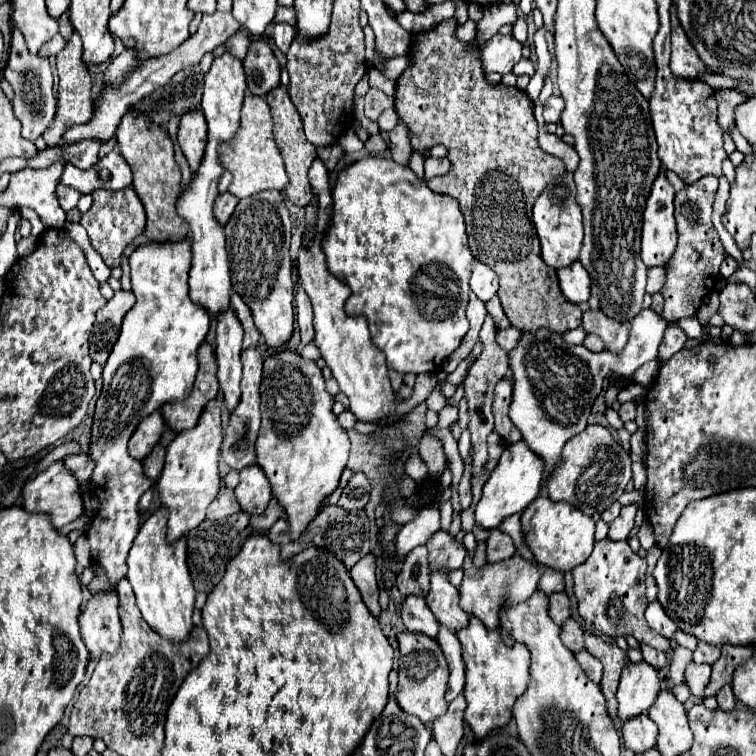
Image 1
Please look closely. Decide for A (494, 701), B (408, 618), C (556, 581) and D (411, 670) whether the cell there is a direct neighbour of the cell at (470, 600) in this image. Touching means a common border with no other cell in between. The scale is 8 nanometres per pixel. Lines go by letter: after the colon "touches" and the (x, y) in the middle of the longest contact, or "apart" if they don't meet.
A: touches (482, 623)
B: apart
C: touches (540, 577)
D: apart

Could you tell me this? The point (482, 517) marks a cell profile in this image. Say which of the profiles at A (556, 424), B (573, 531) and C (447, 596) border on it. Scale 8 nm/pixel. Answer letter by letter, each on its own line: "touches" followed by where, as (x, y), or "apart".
A: touches (538, 457)
B: touches (531, 502)
C: apart

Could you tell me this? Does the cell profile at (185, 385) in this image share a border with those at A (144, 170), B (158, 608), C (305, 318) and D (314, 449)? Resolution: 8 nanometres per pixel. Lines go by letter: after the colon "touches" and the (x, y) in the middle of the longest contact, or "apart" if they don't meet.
A: touches (168, 241)
B: touches (129, 551)
C: apart
D: apart

